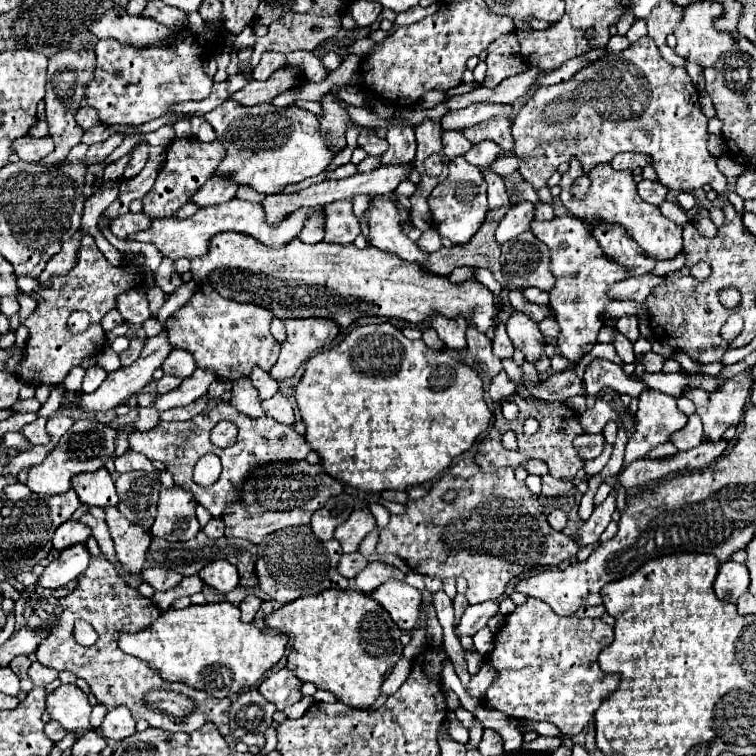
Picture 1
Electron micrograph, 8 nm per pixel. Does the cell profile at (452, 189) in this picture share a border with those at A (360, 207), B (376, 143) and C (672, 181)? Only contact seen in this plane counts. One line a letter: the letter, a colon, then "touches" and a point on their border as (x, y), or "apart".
A: apart
B: apart
C: touches (471, 164)

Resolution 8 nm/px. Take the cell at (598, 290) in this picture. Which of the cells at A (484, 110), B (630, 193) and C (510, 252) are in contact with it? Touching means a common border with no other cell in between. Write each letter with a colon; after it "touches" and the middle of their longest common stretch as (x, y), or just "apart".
A: apart
B: touches (580, 219)
C: touches (549, 257)

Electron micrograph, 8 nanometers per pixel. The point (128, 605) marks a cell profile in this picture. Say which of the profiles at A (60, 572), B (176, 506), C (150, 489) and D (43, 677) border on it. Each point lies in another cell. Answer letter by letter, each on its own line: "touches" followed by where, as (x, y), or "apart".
A: touches (85, 569)
B: apart
C: apart
D: touches (47, 666)

